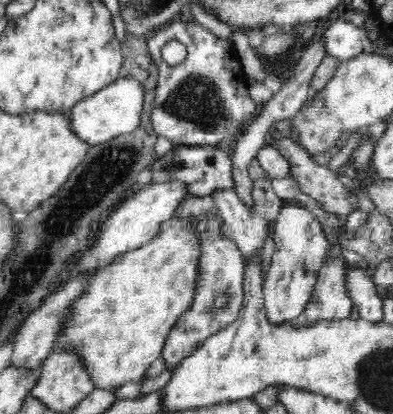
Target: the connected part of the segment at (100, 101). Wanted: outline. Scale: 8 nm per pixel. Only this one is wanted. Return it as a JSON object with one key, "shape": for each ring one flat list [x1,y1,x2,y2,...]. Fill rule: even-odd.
{"shape":[[118,76,108,86,101,88,96,94,88,96,87,99,80,100,74,108,71,108,72,129,82,140,89,144,100,144,108,142,116,136,130,134,134,132,144,114,144,85,140,80,130,76]]}

